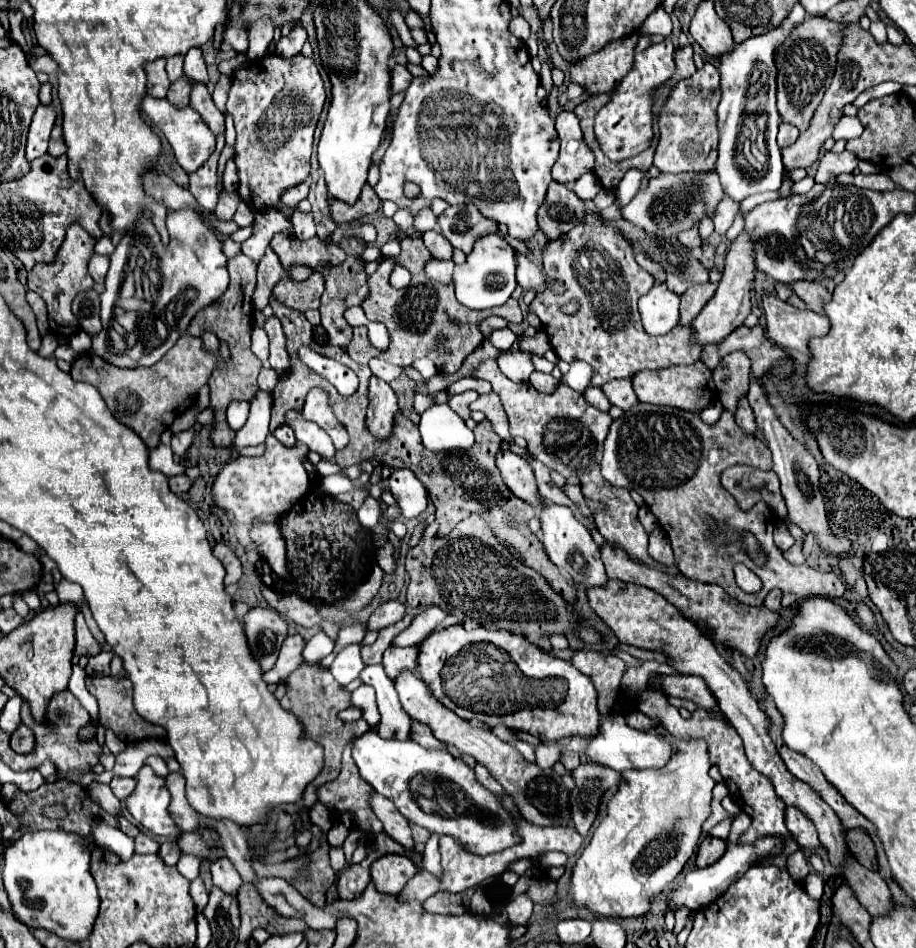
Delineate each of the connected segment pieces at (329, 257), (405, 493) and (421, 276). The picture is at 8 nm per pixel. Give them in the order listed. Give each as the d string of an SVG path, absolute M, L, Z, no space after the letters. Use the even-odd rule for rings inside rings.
M292 231L276 233L270 243L284 269L290 269L290 265L310 265L310 271L316 273L318 267L338 267L346 259L346 253L338 245L324 245L318 237L310 241L290 241L290 233Z
M394 469L388 477L388 485L406 519L414 519L426 509L426 487L416 479L416 475L410 469Z
M404 239L402 241L402 253L396 259L380 261L378 269L374 275L370 275L370 297L362 303L362 309L370 321L382 321L388 327L390 333L390 349L388 351L378 351L372 349L368 339L366 339L366 327L356 327L354 337L350 345L346 347L348 355L356 363L368 363L370 359L378 357L384 361L390 361L400 367L412 365L420 357L428 357L434 361L436 369L440 373L456 373L462 367L462 361L484 341L484 335L480 333L480 323L488 315L500 316L509 323L521 323L523 314L518 300L510 298L504 305L484 311L474 311L466 309L464 305L458 303L454 297L454 285L452 283L442 283L442 281L432 281L424 273L424 265L432 259L430 251L424 247L422 239ZM394 263L404 265L412 273L412 281L404 289L394 289L388 283L390 271ZM442 333L446 337L446 343L436 345L436 335Z

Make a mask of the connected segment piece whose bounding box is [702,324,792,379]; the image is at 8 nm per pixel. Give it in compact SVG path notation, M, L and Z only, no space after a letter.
M759 324L755 327L742 325L734 333L730 333L726 341L718 345L706 345L702 353L702 361L706 363L708 369L714 369L724 355L736 349L742 349L752 361L752 375L756 379L760 379L766 373L784 379L792 373L792 365L782 365L786 361L780 361L780 359L786 359L786 351L774 345L764 334L765 329Z

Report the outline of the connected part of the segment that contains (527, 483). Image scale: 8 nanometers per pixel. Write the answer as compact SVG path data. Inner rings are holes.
M500 451L496 455L496 467L502 473L502 479L506 483L506 487L518 497L528 501L534 507L540 507L544 501L538 495L536 489L536 481L534 481L534 473L530 469L530 465L526 463L526 459L522 459L520 455L512 453L512 451Z

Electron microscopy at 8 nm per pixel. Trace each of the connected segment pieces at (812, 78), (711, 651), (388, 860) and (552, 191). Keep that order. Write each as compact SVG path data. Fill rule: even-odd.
M806 17L806 21L794 29L790 39L776 53L778 111L784 117L784 121L798 127L800 133L808 129L814 109L818 107L824 91L830 85L830 77L834 75L836 55L838 49L842 47L844 31L846 31L844 23L826 21L824 17Z
M608 579L606 585L602 585L602 589L586 589L586 597L588 597L590 607L614 631L620 643L638 645L642 649L666 651L666 655L672 659L674 669L678 669L684 675L698 675L706 681L708 689L714 693L714 697L718 697L720 711L728 717L732 727L742 737L748 761L772 781L776 795L782 797L786 805L794 805L810 817L810 821L818 829L820 843L830 853L830 861L834 865L840 865L846 843L844 843L844 827L838 815L826 805L826 801L808 783L800 781L786 769L784 761L780 759L776 751L776 745L768 737L766 713L760 709L756 697L750 693L744 677L734 667L726 665L722 655L718 655L718 651L714 649L714 643L702 633L698 633L698 627L692 621L688 621L672 603L668 603L662 595L654 593L652 589L644 585Z
M382 855L372 863L370 875L378 891L398 895L416 875L416 865L404 855Z
M552 181L546 199L538 209L538 227L548 239L556 239L582 221L586 207L590 209L592 203L584 203L566 185Z

